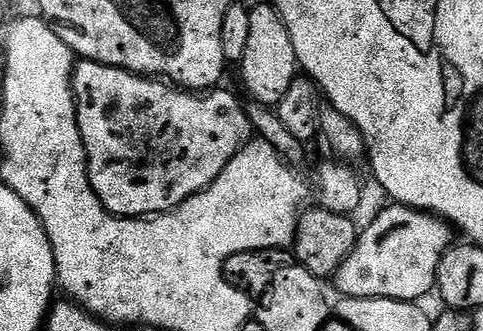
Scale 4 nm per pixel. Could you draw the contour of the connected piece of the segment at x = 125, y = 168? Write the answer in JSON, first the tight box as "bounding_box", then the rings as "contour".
{"bounding_box":[72,59,252,219],"contour":[[[83,59],[75,66],[72,82],[90,184],[103,207],[123,219],[163,215],[178,207],[188,197],[212,185],[212,181],[224,173],[228,161],[252,138],[250,119],[241,101],[230,91],[211,89],[201,95],[154,77],[105,67],[91,59]]]}

